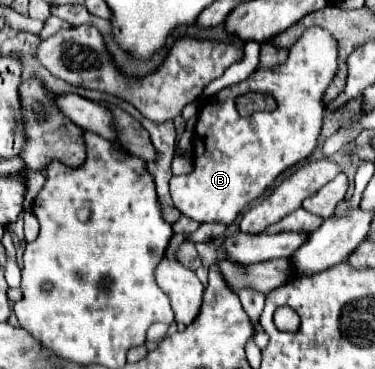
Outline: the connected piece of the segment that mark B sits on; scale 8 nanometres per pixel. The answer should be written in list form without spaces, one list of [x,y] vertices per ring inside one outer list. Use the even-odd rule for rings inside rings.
[[[313,26],[303,32],[303,36],[291,46],[289,58],[283,64],[275,64],[271,68],[255,70],[249,78],[223,88],[215,96],[211,96],[199,112],[193,136],[193,170],[185,176],[171,178],[171,198],[179,212],[197,220],[197,222],[221,222],[225,226],[233,224],[239,212],[243,212],[253,200],[257,200],[275,178],[287,168],[303,162],[311,156],[317,146],[317,138],[323,124],[323,94],[335,78],[339,58],[339,44],[333,34],[325,28]],[[249,92],[271,94],[277,102],[277,110],[273,112],[253,112],[251,116],[241,116],[237,112],[235,100]]]

